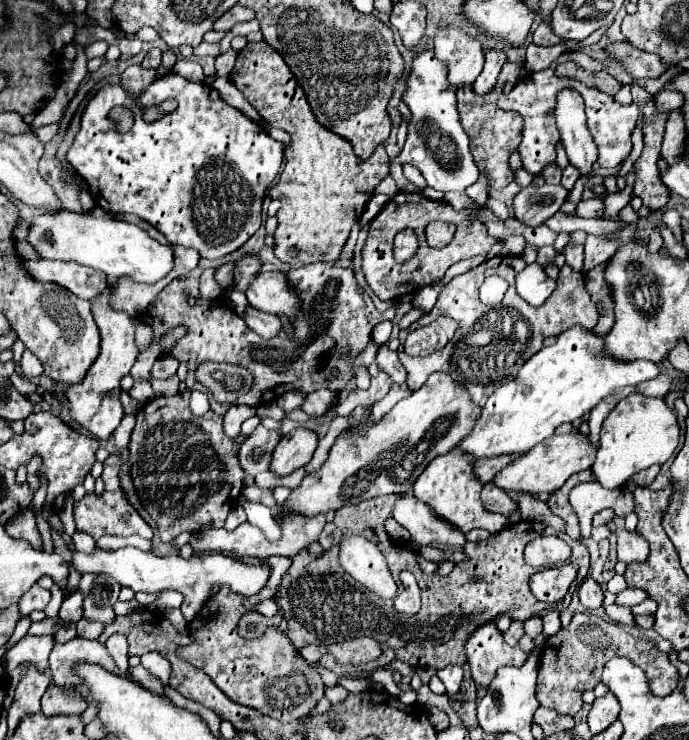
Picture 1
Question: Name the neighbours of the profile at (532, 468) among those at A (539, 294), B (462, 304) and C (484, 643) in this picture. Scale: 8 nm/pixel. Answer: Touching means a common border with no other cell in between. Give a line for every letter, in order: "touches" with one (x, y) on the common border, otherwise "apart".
A: apart
B: apart
C: apart

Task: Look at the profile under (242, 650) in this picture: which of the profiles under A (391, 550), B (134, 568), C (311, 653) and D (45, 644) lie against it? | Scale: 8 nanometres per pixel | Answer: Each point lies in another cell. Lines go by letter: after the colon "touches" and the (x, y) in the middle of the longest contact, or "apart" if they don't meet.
A: touches (286, 637)
B: touches (242, 563)
C: touches (304, 658)
D: apart

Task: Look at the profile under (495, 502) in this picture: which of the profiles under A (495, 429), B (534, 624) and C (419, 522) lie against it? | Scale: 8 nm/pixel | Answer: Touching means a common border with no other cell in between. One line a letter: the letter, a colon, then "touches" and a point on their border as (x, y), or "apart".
A: apart
B: apart
C: apart

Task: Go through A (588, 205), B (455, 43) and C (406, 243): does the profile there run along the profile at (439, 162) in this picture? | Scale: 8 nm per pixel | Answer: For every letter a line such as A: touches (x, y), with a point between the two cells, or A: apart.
A: apart
B: touches (446, 67)
C: apart

